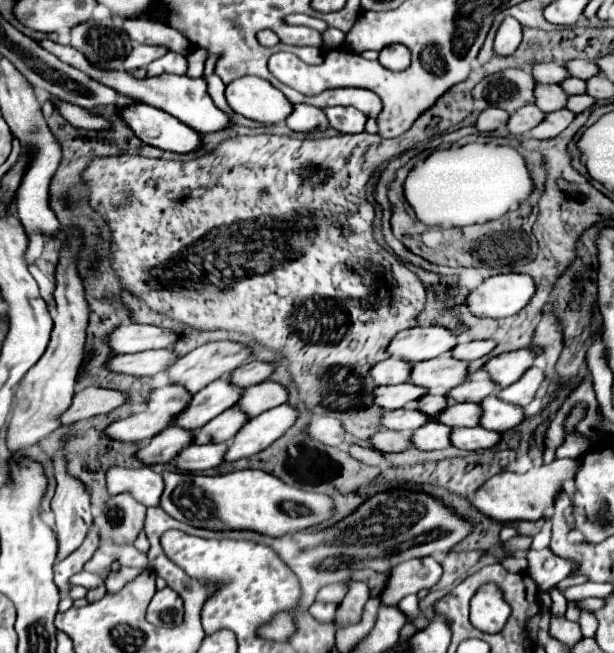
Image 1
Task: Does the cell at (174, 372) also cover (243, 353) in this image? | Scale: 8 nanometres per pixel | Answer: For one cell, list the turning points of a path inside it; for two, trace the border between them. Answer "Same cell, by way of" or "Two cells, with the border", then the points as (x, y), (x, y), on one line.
Same cell, by way of (187, 375), (241, 355)

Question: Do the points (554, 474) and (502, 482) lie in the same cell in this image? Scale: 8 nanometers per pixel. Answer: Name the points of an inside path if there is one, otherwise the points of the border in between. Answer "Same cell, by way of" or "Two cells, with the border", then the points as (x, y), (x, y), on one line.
Same cell, by way of (528, 483)

